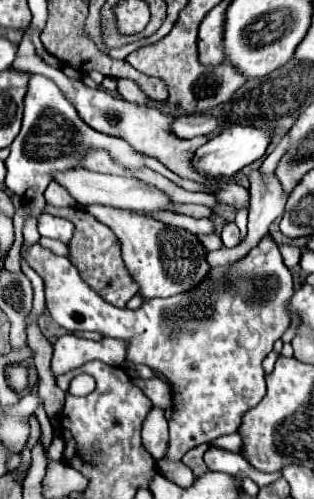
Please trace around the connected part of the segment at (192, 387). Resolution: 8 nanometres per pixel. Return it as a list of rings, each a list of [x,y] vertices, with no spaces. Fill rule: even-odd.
[[[264,237],[248,255],[240,257],[232,267],[212,267],[204,281],[190,291],[172,295],[168,299],[148,299],[140,309],[118,309],[106,303],[96,291],[88,287],[88,283],[80,277],[78,269],[72,265],[68,257],[54,255],[50,249],[40,243],[30,245],[22,251],[26,263],[44,279],[46,285],[46,307],[52,319],[68,329],[68,331],[98,331],[104,337],[120,339],[128,343],[126,361],[142,363],[152,369],[164,373],[168,381],[174,385],[174,405],[176,411],[168,421],[170,429],[170,447],[168,459],[180,461],[182,455],[200,445],[210,443],[216,437],[236,433],[240,427],[242,415],[258,405],[258,401],[266,395],[264,369],[262,359],[272,351],[274,341],[284,335],[290,327],[290,299],[294,295],[294,281],[288,267],[282,263],[278,245],[272,237]]]

